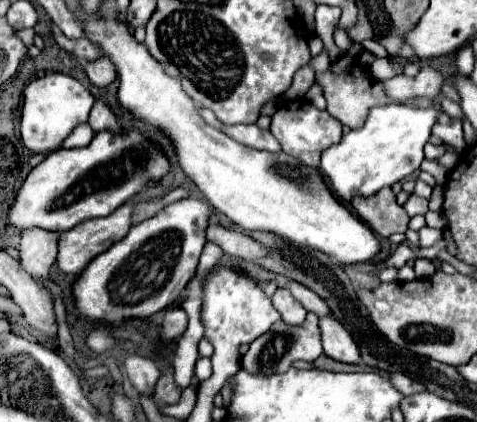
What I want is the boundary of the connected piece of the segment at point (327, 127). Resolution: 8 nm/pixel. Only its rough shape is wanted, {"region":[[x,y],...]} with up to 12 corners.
{"region":[[306,99],[272,115],[282,151],[308,167],[342,139],[342,125]]}

